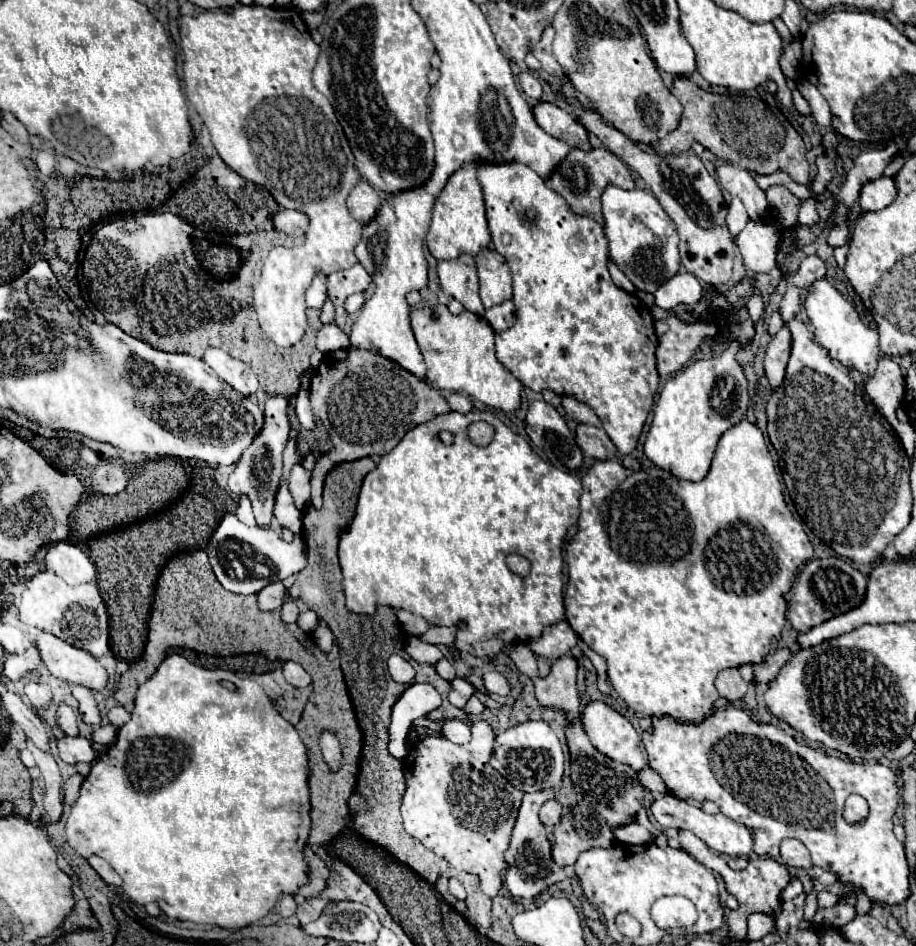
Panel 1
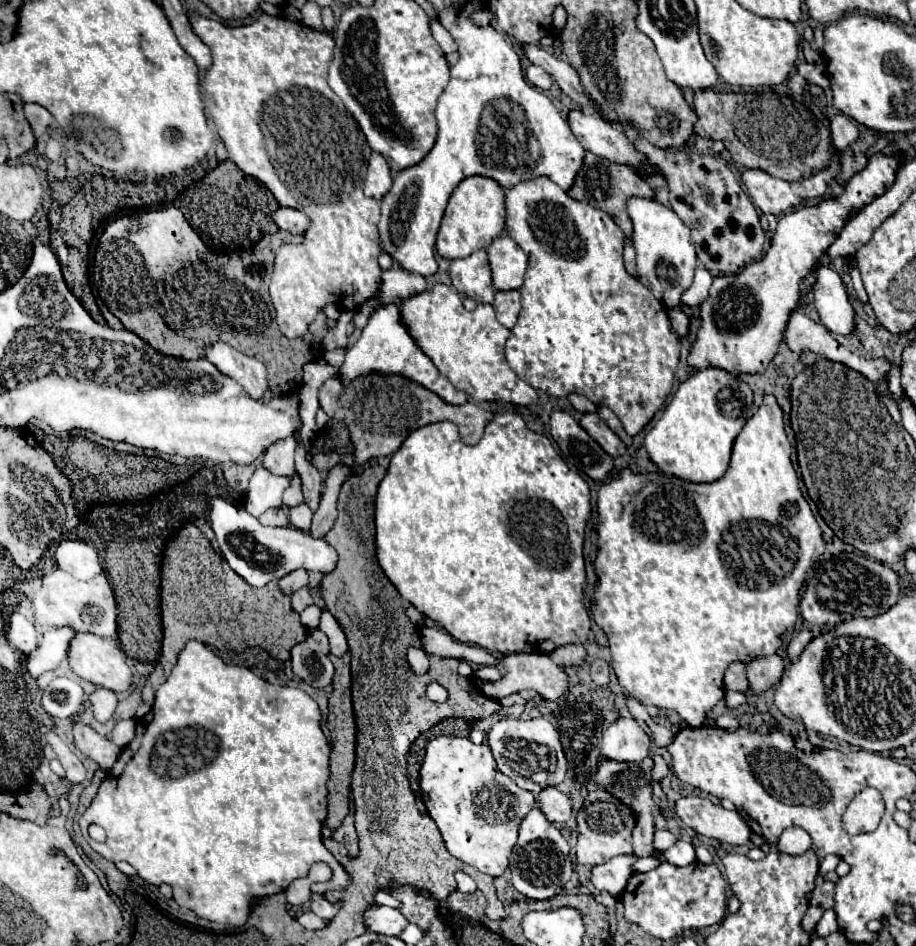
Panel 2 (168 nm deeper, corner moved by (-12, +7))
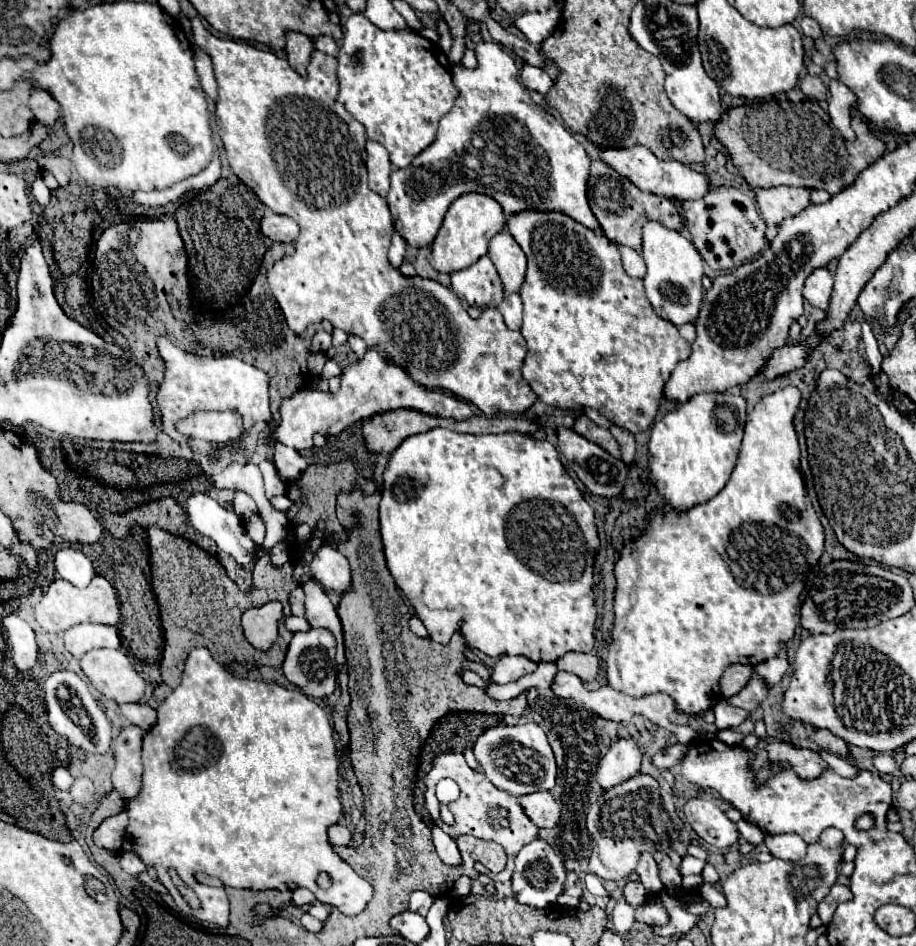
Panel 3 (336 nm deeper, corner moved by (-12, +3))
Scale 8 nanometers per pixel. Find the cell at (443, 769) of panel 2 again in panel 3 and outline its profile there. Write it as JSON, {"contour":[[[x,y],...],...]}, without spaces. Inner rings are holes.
{"contour":[[[447,753],[447,755],[441,755],[433,761],[433,767],[431,771],[427,773],[425,777],[425,785],[427,785],[427,793],[425,793],[425,801],[427,801],[427,811],[433,819],[433,823],[437,827],[441,827],[451,839],[457,839],[461,835],[473,835],[477,839],[483,839],[483,841],[493,841],[493,843],[499,843],[505,853],[507,853],[507,865],[501,873],[491,873],[485,865],[481,865],[479,861],[475,863],[475,869],[479,873],[485,873],[489,875],[493,881],[509,881],[511,875],[513,875],[513,859],[517,857],[517,853],[527,845],[531,843],[539,829],[531,823],[531,819],[527,819],[527,815],[523,813],[523,809],[519,807],[519,801],[515,795],[507,795],[505,791],[499,791],[483,773],[477,773],[477,771],[471,771],[465,763],[465,757],[461,753]],[[439,779],[453,779],[459,789],[461,789],[461,795],[457,801],[449,803],[449,809],[453,811],[455,815],[455,825],[445,825],[439,817],[439,801],[435,797],[435,785]]]}

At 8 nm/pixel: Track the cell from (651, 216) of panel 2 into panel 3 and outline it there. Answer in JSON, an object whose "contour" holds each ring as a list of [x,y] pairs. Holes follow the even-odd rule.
{"contour":[[[649,221],[643,227],[643,259],[647,263],[647,275],[643,283],[653,311],[659,317],[671,321],[675,327],[693,323],[703,301],[703,257],[695,245],[679,231],[669,231],[663,225]]]}

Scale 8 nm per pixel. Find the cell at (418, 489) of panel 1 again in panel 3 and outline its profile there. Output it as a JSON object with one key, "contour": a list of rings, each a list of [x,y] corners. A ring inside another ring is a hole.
{"contour":[[[435,427],[427,433],[411,435],[399,445],[387,461],[383,479],[385,483],[383,483],[381,503],[379,503],[379,517],[381,517],[381,537],[385,545],[387,567],[397,587],[405,593],[405,597],[415,607],[415,613],[423,621],[431,639],[439,643],[449,643],[459,619],[467,617],[467,629],[463,629],[467,645],[473,649],[479,649],[481,653],[489,657],[523,655],[535,663],[541,663],[541,661],[555,663],[559,657],[563,657],[569,651],[579,651],[579,653],[593,651],[595,647],[593,627],[597,619],[595,599],[593,599],[593,565],[595,565],[595,555],[599,549],[595,515],[589,503],[583,499],[581,491],[577,489],[575,481],[569,477],[569,473],[561,465],[557,449],[549,441],[539,441],[539,439],[533,439],[531,435],[521,435],[521,433],[469,435],[469,433],[457,433],[451,429]],[[515,551],[523,551],[523,561],[517,557]]]}

